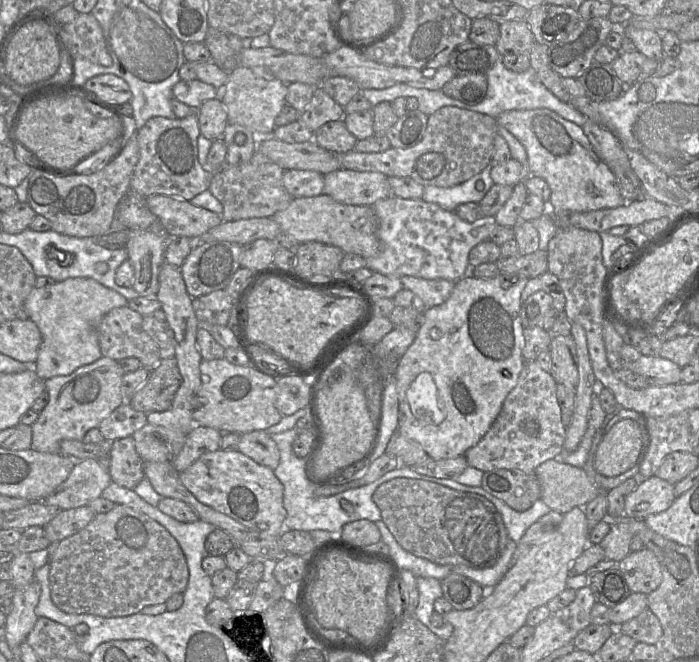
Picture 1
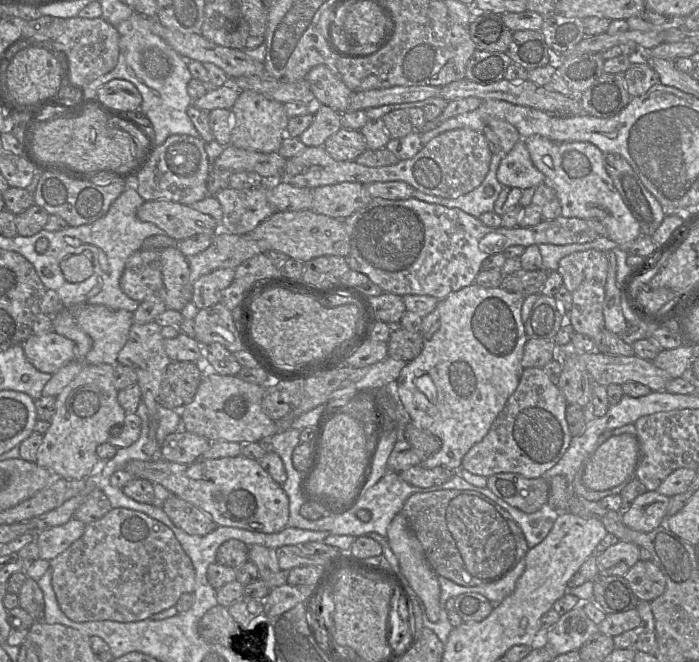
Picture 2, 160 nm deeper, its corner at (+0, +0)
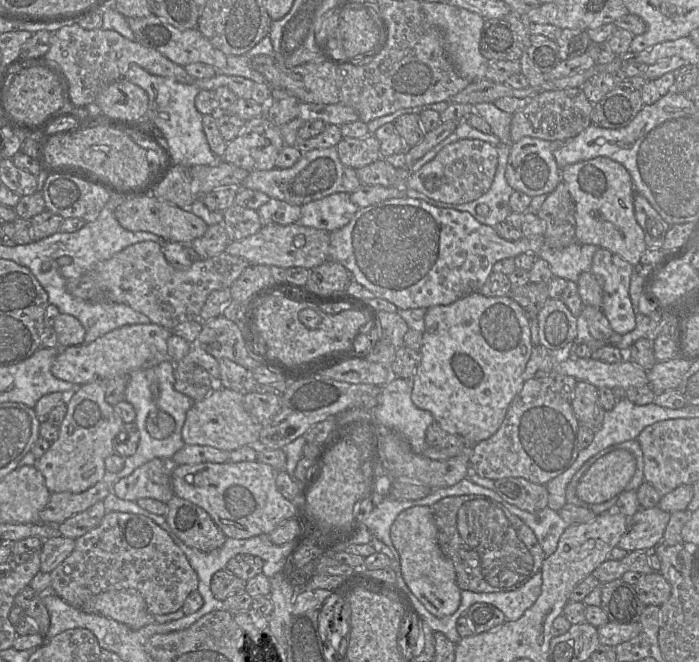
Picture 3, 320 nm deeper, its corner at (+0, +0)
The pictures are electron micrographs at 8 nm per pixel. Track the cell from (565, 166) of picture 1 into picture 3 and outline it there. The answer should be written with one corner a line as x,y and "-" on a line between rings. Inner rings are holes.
600,156
562,168
561,181
566,183
575,204
575,240
607,249
633,266
639,264
648,248
644,231
635,218
635,187
627,169
610,158

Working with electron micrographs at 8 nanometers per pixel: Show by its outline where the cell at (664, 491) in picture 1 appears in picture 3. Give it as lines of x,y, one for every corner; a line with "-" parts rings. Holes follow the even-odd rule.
658,506
646,510
638,510
628,518
626,532
619,540
618,547
628,553
633,551
653,552
662,542
671,513

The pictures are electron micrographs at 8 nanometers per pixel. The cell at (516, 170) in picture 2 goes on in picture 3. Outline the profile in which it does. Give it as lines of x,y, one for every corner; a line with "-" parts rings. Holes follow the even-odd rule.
523,137
511,145
506,168
506,180
516,191
530,197
550,194
561,181
561,169
557,165
554,152
563,146
564,141
546,141
539,138

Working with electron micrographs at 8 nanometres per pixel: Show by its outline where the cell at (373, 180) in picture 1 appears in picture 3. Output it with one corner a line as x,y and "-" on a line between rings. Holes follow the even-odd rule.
334,193
301,206
298,222
307,227
333,232
348,224
358,209
349,194

